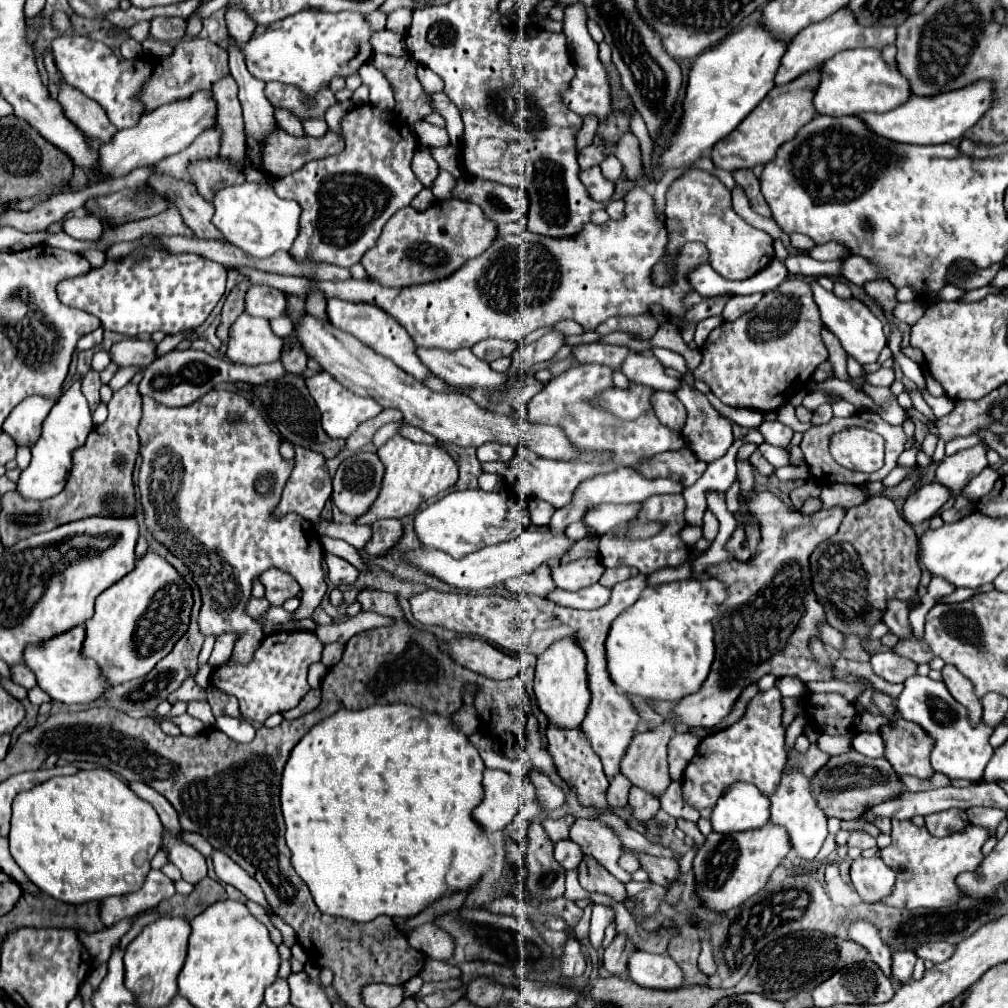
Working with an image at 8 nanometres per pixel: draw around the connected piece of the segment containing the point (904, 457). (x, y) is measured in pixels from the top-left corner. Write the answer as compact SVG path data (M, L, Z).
M916 441L916 445L912 447L912 449L906 449L900 457L898 457L898 465L900 467L906 467L906 465L916 465L916 455L918 455L918 451L922 449L922 443L918 443Z

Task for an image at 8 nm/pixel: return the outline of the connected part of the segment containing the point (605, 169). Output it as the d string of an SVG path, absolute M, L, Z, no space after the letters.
M608 155L600 164L600 168L608 181L618 181L618 179L620 179L622 165L620 165L620 161L618 161L614 155Z

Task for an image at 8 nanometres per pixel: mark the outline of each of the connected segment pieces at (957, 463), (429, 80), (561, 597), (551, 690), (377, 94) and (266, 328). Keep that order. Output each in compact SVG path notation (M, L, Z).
M974 445L970 449L958 451L952 457L946 457L936 469L936 481L952 489L952 497L958 497L964 485L976 477L984 467L988 467L986 445Z
M418 65L418 81L422 83L426 93L440 93L444 89L442 79L436 73L432 73L430 69L422 67L422 65Z
M600 583L592 587L584 587L580 591L564 591L564 589L554 589L546 599L564 605L564 607L576 607L576 609L596 609L608 603L610 599L610 589L602 587Z
M558 639L552 643L552 647L548 647L548 651L544 651L544 655L538 657L534 693L542 713L550 723L558 727L576 727L584 721L590 703L590 691L584 651L580 651L580 643L576 643L576 639Z
M370 63L362 65L358 75L362 77L362 83L370 89L370 103L380 109L394 109L394 91L388 79L382 71L372 67Z
M242 313L230 327L226 357L242 365L262 365L280 359L284 341L276 337L266 319Z

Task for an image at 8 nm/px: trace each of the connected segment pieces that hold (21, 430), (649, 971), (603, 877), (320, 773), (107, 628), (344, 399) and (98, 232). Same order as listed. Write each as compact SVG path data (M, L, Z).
M32 395L12 409L4 421L4 431L16 439L16 443L36 443L42 431L42 421L50 413L58 399Z
M634 951L628 957L628 975L650 989L676 989L682 985L682 969L668 955Z
M584 857L578 867L578 873L580 885L590 893L606 893L616 901L624 901L628 897L624 883L612 877L594 857Z
M392 703L392 705L372 705L360 711L338 711L336 715L314 725L292 749L290 759L284 767L282 789L280 789L280 809L286 823L286 843L290 849L292 867L300 875L300 879L308 885L310 895L318 905L318 909L328 915L340 915L344 919L368 923L378 915L412 917L422 913L426 907L430 907L432 903L436 903L446 895L472 891L476 883L484 877L484 873L492 869L492 863L494 863L494 845L486 829L482 829L472 817L474 807L480 805L480 801L484 799L482 771L484 771L484 763L476 747L468 741L464 733L452 727L452 721L448 717L438 717L422 709L416 709L412 705Z
M148 551L144 557L136 561L134 571L130 571L124 579L120 579L118 583L108 587L108 591L98 595L96 613L92 619L86 621L86 639L82 655L98 661L108 681L114 685L132 681L136 677L144 677L154 669L154 665L160 659L164 659L172 651L176 641L186 633L192 605L194 605L192 589L188 587L184 577L164 557Z
M321 371L312 377L305 378L305 382L306 385L308 385L310 395L314 397L316 405L318 405L318 409L320 409L322 427L324 427L324 431L326 431L332 439L346 439L352 431L356 431L356 427L358 427L362 421L366 421L366 419L370 419L370 417L374 417L374 415L378 415L378 413L382 411L382 407L380 407L374 399L366 398L366 403L361 403L359 397L353 398L349 392L344 391L345 388L343 385L326 371Z
M80 215L64 221L64 233L84 243L96 243L104 233L104 225L96 215Z

